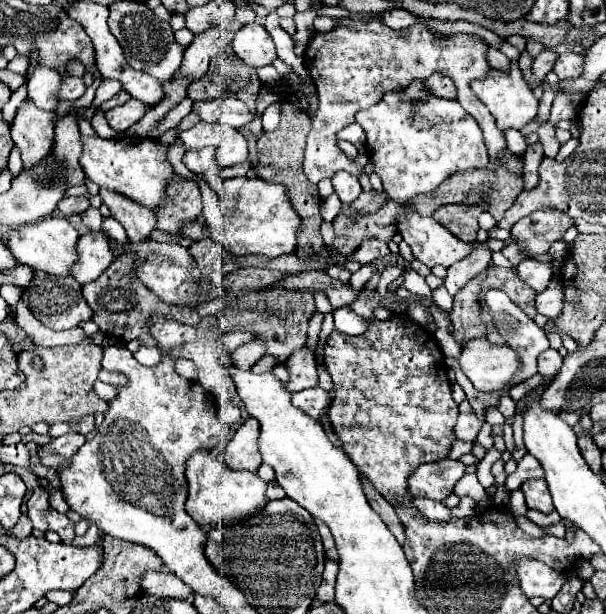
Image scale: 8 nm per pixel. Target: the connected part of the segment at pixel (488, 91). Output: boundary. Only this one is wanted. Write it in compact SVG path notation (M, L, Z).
M511 60L511 68L509 72L501 72L501 70L491 70L491 74L483 80L475 80L471 82L471 90L477 94L477 98L489 108L489 112L495 116L499 130L507 130L507 128L515 128L521 130L529 120L533 120L537 116L537 98L533 96L529 84L523 80L521 68L517 64L517 60Z

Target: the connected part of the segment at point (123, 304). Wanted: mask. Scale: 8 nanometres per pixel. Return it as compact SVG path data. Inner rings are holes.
M125 254L113 260L113 264L101 274L101 278L89 282L83 286L83 298L87 300L87 304L93 310L91 320L99 326L101 332L107 332L123 342L131 342L137 340L139 344L145 346L155 346L155 340L147 334L147 318L161 314L165 318L173 318L177 322L183 324L199 324L199 314L193 312L191 308L179 308L179 306L169 306L165 302L161 302L155 294L145 294L145 284L139 282L139 278L133 274L133 256ZM123 274L123 276L121 276ZM121 308L125 308L127 312L121 312Z

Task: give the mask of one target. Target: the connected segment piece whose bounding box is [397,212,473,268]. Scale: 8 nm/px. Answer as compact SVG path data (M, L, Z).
M415 212L407 214L407 218L397 224L397 230L411 246L413 256L429 268L437 264L449 268L451 264L467 258L473 252L471 242L455 238L445 226L441 226L433 218L423 218Z

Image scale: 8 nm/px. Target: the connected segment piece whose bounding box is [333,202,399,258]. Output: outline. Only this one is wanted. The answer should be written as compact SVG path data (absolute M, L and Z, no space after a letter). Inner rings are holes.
M387 202L379 212L357 216L355 222L337 216L333 222L335 228L333 248L339 252L341 258L347 258L349 254L353 254L355 248L359 248L363 240L375 238L389 242L397 232L395 222L399 222L399 202Z

